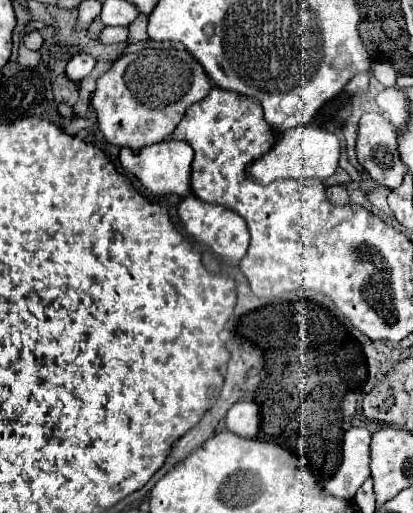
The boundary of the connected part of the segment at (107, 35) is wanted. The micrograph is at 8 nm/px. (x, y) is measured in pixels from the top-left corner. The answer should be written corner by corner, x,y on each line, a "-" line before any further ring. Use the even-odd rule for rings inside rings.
108,26
98,36
98,42
102,44
120,44
126,40
128,40
128,28
120,28
120,26

